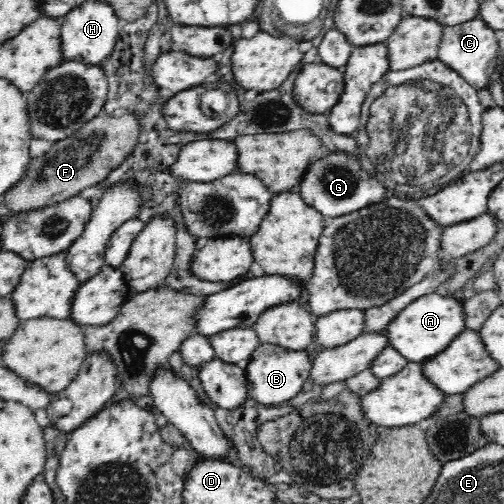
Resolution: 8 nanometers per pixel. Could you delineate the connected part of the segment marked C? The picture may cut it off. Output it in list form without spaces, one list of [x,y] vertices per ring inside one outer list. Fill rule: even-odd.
[[[478,17],[454,26],[444,25],[438,59],[458,71],[462,78],[466,79],[466,82],[478,90],[487,87],[490,80],[489,67],[494,58],[498,56],[498,50],[496,31],[490,28],[484,19]]]

